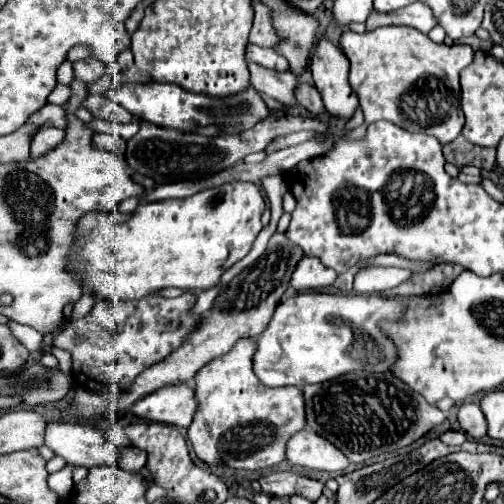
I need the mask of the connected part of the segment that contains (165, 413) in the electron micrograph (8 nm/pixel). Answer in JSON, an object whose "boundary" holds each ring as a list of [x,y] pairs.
{"boundary":[[[176,383],[160,387],[132,405],[136,417],[168,423],[176,427],[188,427],[196,413],[196,393],[192,383]]]}

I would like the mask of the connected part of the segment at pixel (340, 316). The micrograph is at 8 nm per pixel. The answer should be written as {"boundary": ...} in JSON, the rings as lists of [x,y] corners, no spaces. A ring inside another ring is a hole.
{"boundary":[[[298,293],[292,299],[286,299],[276,307],[276,315],[272,323],[266,327],[264,335],[258,337],[258,351],[254,355],[254,369],[258,379],[268,387],[294,385],[304,387],[306,383],[324,383],[328,379],[336,379],[344,373],[356,369],[372,369],[372,371],[388,371],[396,359],[396,345],[392,339],[380,329],[380,321],[400,321],[406,313],[408,297],[382,299],[380,295],[334,295],[334,293]]]}

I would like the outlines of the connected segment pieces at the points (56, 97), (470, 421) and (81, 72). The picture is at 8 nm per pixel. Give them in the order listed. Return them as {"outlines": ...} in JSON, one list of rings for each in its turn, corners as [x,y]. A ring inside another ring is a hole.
{"outlines":[[[[58,85],[50,95],[48,95],[48,103],[52,103],[54,105],[66,105],[68,103],[68,99],[70,99],[70,87],[66,87],[66,85]]],[[[476,403],[462,405],[458,411],[458,423],[460,423],[462,431],[466,435],[470,435],[470,439],[480,441],[482,437],[486,437],[486,419],[484,419],[480,405],[476,405]]],[[[92,57],[74,63],[74,79],[82,81],[82,83],[94,83],[102,75],[104,75],[104,63],[100,63]]]]}

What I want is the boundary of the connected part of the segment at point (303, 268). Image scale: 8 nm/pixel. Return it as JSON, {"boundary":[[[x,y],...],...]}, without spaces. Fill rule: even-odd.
{"boundary":[[[304,257],[298,263],[290,285],[296,291],[306,291],[306,289],[330,287],[334,281],[336,281],[336,271],[332,271],[330,267],[324,267],[316,257]]]}

